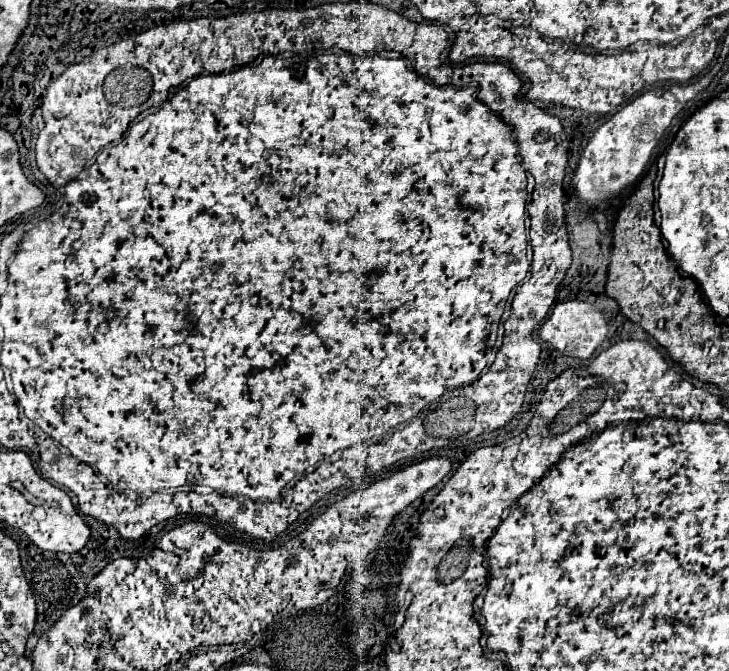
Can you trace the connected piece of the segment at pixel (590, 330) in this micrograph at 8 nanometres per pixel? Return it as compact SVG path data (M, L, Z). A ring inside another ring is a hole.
M568 300L568 302L556 304L556 308L544 320L544 324L536 330L536 334L538 334L540 340L552 344L564 356L588 360L594 354L594 350L602 344L602 340L606 338L608 324L606 324L602 312L598 312L592 304L582 302L582 300Z

